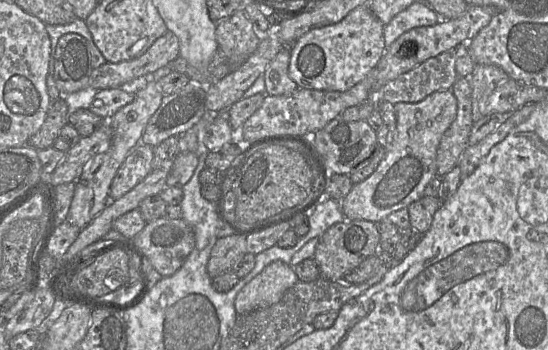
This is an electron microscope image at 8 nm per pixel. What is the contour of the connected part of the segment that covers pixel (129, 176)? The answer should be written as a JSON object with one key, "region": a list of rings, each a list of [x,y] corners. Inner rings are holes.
{"region":[[[141,142],[127,155],[111,183],[109,202],[125,195],[152,171],[153,157],[153,147]]]}

